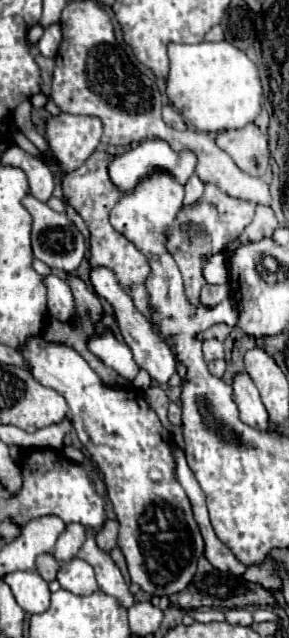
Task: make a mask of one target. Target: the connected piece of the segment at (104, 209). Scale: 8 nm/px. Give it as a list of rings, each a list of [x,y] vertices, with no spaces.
[[[96,151],[88,157],[88,161],[78,167],[76,171],[68,173],[62,181],[62,191],[64,191],[64,199],[70,207],[74,207],[74,211],[84,219],[88,231],[90,231],[90,265],[92,267],[108,267],[116,273],[118,281],[122,283],[122,287],[130,293],[130,297],[134,299],[134,305],[138,307],[140,313],[144,313],[146,317],[150,317],[150,309],[148,309],[148,295],[146,295],[146,287],[144,287],[144,279],[150,273],[148,261],[146,257],[118,231],[114,231],[114,227],[108,221],[108,213],[110,209],[118,203],[118,197],[122,197],[122,193],[110,183],[108,177],[108,163],[110,163],[112,155],[104,153],[104,151]]]

